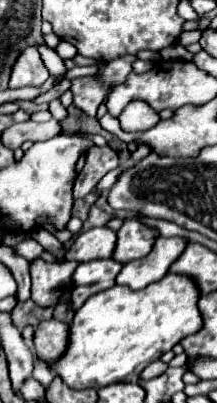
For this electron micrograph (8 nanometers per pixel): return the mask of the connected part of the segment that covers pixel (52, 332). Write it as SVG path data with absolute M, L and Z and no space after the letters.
M55 318L41 322L33 336L37 358L41 362L53 362L53 358L59 358L61 350L65 350L67 332L69 332L69 326Z

